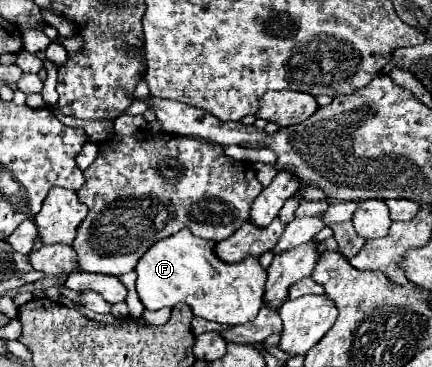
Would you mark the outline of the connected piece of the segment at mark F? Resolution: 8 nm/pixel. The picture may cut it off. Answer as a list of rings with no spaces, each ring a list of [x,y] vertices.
[[[188,229],[178,231],[170,239],[154,243],[136,265],[136,291],[142,305],[150,311],[186,303],[196,317],[222,325],[240,325],[252,321],[264,297],[266,271],[256,257],[240,263],[224,263],[216,257],[212,241],[194,237]]]

